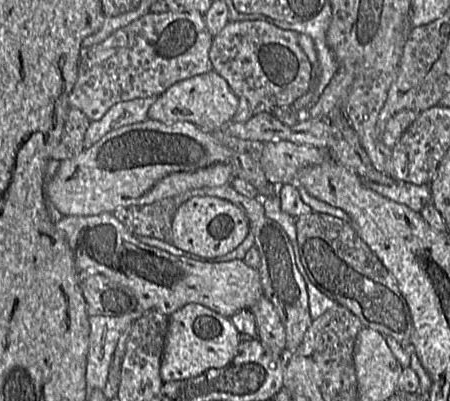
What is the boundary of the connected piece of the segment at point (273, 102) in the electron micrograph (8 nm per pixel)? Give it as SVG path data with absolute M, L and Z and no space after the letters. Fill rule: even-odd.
M262 20L229 21L217 35L213 36L212 44L209 50L209 58L212 63L212 70L226 80L230 89L238 98L244 98L246 100L251 112L254 115L262 112L271 113L275 107L290 106L294 101L304 95L311 87L312 65L298 44L298 33L292 30L281 29Z

